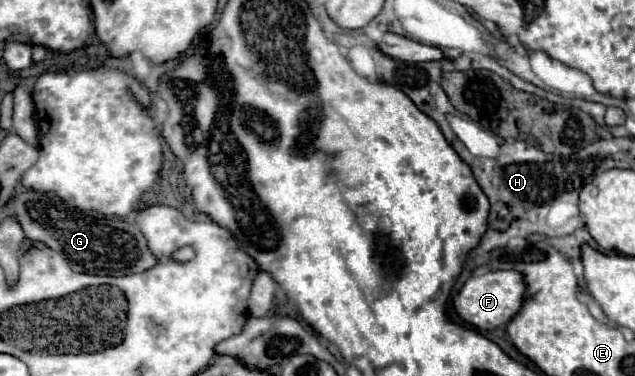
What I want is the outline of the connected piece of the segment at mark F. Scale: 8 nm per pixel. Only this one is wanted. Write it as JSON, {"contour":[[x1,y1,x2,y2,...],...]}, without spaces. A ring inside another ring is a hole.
{"contour":[[491,271,479,277,469,277,459,289,459,293,453,297,455,313,467,323,481,331,491,331,495,327,505,325,521,307,525,293,525,283,521,273,517,271]]}

